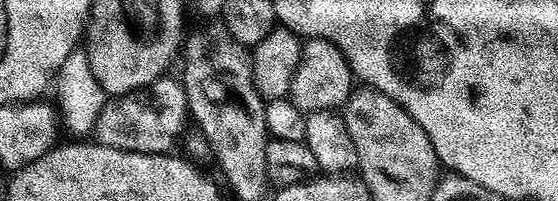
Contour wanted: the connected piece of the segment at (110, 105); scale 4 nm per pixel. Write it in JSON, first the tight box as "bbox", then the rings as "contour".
{"bbox":[94,77,190,155],"contour":[[[161,77],[152,84],[150,93],[133,93],[122,95],[108,101],[101,110],[101,115],[96,119],[94,130],[95,142],[103,147],[113,147],[123,151],[133,151],[134,153],[146,153],[147,155],[167,155],[175,152],[176,142],[180,139],[180,134],[184,131],[184,126],[190,123],[190,112],[188,110],[188,95],[184,91],[183,82],[176,83],[169,77]]]}

